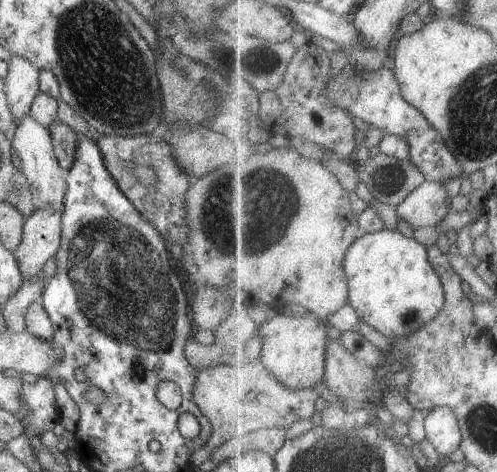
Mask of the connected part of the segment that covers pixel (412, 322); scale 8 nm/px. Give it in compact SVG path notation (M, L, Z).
M384 229L379 233L362 234L349 250L345 269L349 274L349 302L359 318L390 339L418 333L445 308L447 292L443 278L429 257L429 248L417 238L408 238L400 230Z

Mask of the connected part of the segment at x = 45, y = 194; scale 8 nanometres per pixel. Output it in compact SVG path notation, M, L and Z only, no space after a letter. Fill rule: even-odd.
M30 113L21 119L15 135L11 138L13 152L22 161L22 172L26 175L32 188L35 189L36 205L49 205L56 211L64 208L64 195L67 191L67 182L64 172L56 158L52 137L48 127L42 126Z

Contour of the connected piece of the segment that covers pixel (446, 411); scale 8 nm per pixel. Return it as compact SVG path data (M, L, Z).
M446 406L430 412L426 416L426 436L440 455L452 456L465 437L456 411Z

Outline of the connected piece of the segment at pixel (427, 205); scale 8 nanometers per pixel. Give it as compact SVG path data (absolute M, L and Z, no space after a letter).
M427 180L397 206L398 215L414 225L416 230L443 223L451 213L450 203L453 198L448 194L445 184Z

